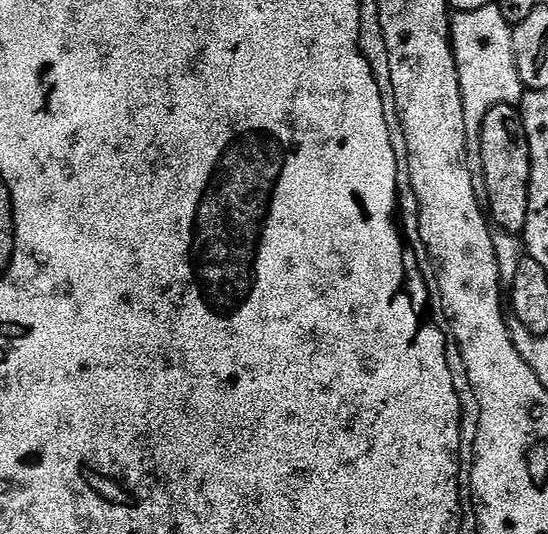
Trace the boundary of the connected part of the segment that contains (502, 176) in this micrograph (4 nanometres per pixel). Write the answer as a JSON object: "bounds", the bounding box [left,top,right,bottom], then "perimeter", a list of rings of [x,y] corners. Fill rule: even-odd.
{"bounds":[478,104,529,235],"perimeter":[[[496,104],[485,110],[480,123],[478,135],[478,153],[480,155],[480,169],[484,181],[482,185],[482,197],[489,222],[503,233],[518,235],[523,232],[528,206],[528,179],[529,161],[527,146],[523,140],[523,129],[520,123],[520,112],[513,105]]]}

